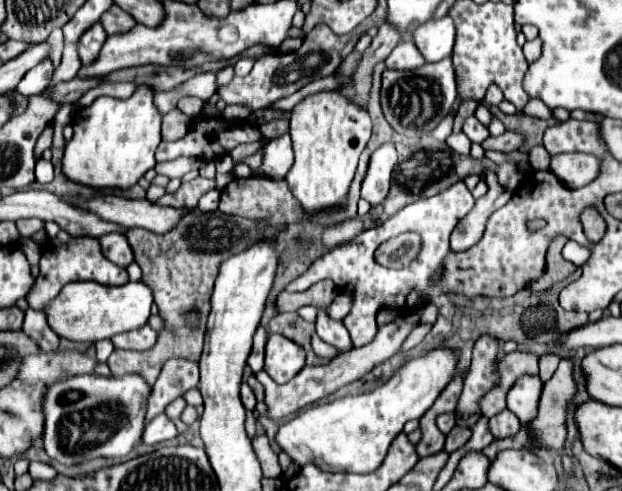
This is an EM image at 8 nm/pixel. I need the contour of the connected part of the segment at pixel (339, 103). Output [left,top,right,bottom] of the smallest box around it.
[285,91,371,213]

